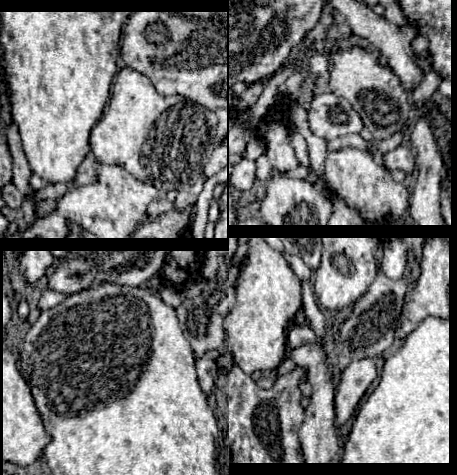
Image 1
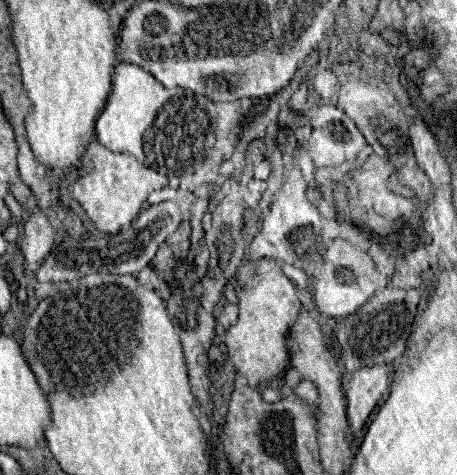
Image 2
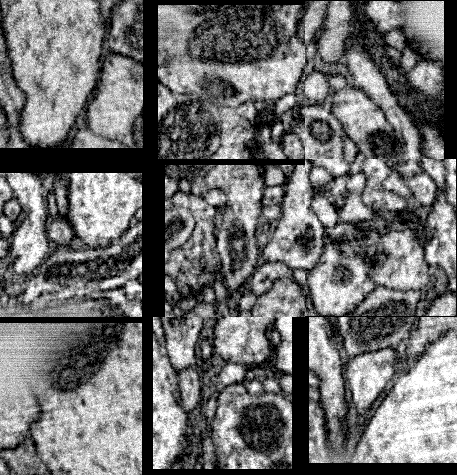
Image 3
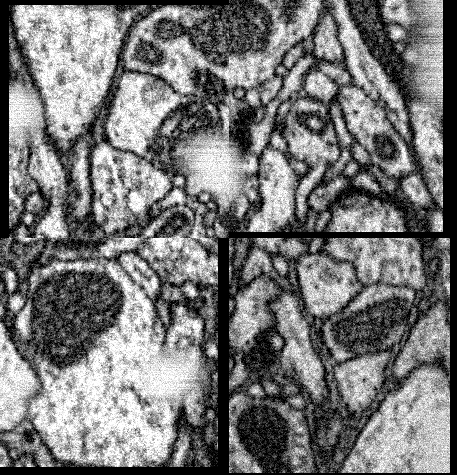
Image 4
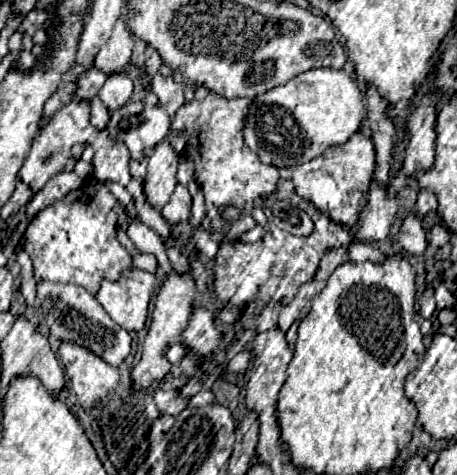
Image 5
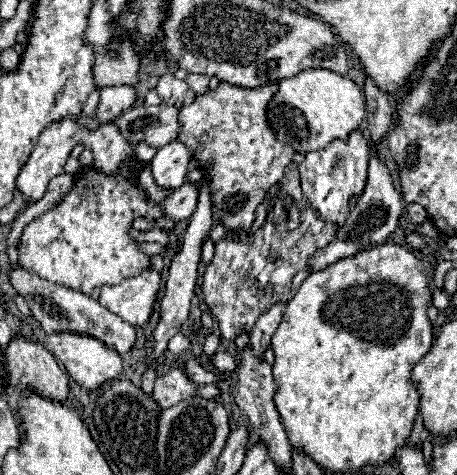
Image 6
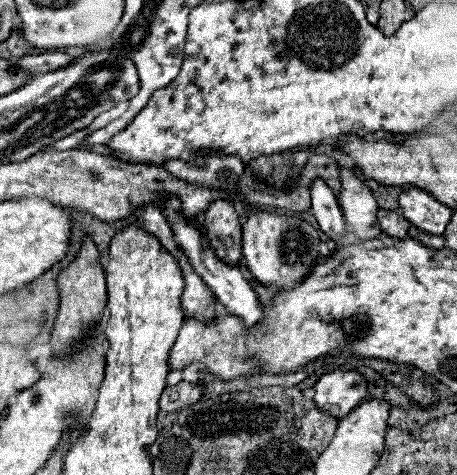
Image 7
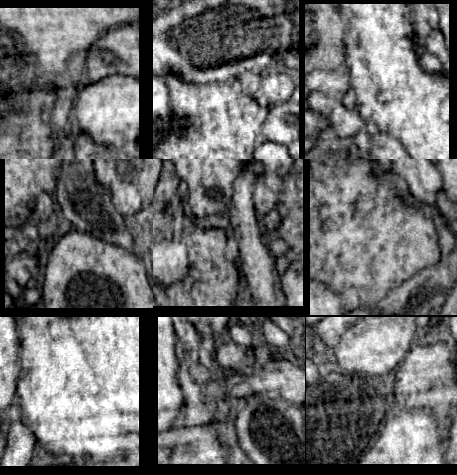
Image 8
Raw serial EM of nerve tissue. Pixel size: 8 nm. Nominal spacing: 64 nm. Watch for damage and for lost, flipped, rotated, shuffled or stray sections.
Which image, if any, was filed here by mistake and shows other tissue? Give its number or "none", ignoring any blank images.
7

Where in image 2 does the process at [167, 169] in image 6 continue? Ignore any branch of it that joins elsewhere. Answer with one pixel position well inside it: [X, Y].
[293, 230]

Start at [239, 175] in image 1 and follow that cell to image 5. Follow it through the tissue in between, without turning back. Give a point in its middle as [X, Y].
[177, 211]

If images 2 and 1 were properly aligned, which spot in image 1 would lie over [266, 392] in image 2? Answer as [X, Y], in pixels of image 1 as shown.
[259, 379]

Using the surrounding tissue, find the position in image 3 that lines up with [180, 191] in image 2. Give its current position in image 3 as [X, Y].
[192, 197]

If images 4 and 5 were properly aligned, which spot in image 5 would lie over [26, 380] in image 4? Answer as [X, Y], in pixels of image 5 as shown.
[416, 394]

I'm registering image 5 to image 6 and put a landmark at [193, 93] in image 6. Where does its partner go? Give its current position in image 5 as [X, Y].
[185, 90]

